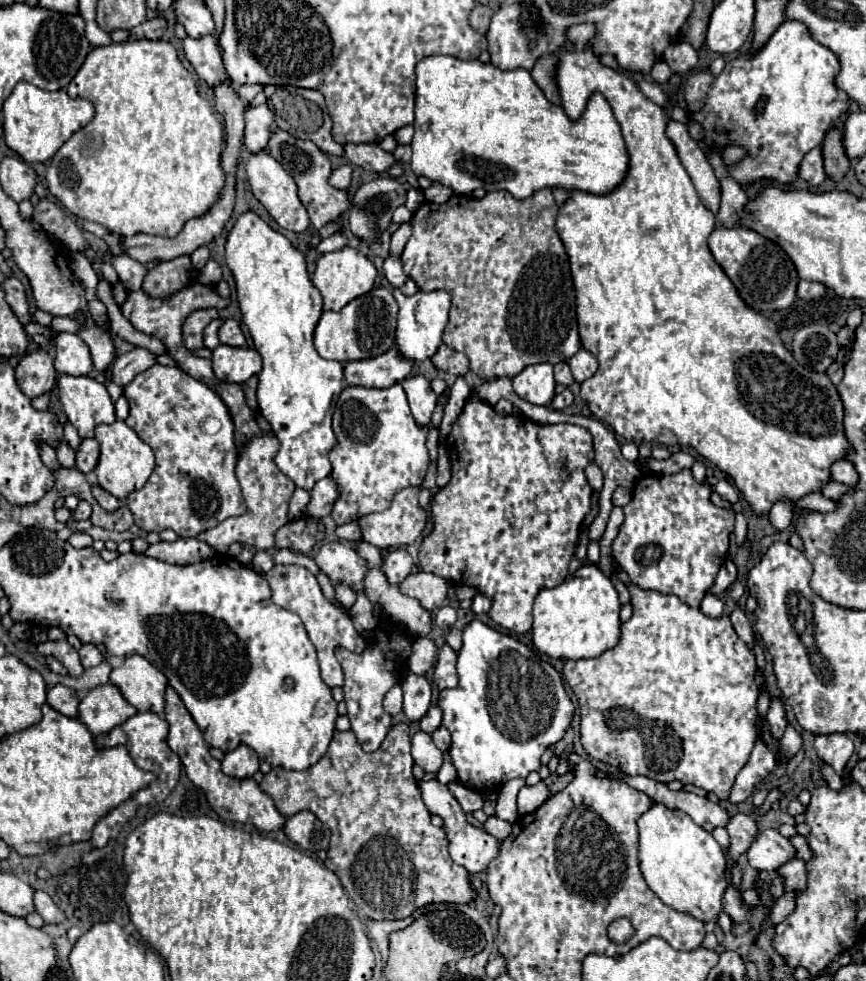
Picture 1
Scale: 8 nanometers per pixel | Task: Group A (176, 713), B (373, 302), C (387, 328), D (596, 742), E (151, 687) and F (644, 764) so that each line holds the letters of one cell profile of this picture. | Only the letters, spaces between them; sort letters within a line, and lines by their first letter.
A
B C
D F
E

